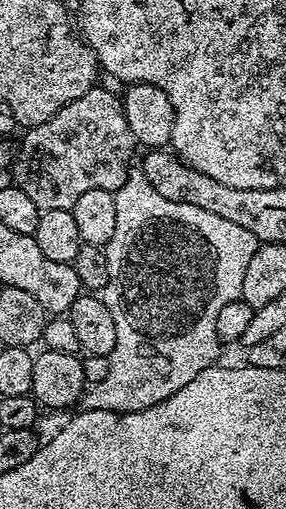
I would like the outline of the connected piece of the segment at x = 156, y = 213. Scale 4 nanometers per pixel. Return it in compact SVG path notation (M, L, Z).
M143 171L129 172L126 183L122 183L115 194L118 219L114 239L106 246L110 279L102 296L106 307L110 307L110 315L114 315L118 343L112 352L110 375L85 392L82 405L84 409L137 413L162 403L174 395L174 391L182 391L194 375L211 369L221 360L218 314L226 303L240 300L242 278L250 259L254 259L258 242L246 227L238 227L238 223L230 223L230 219L222 219L222 215L210 215L210 211L202 211L202 207L174 203L174 199L158 195Z

